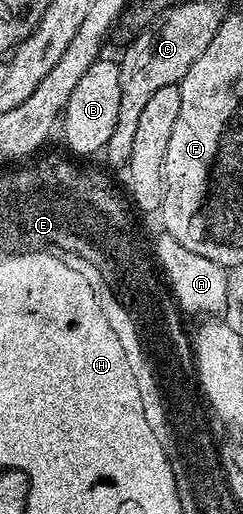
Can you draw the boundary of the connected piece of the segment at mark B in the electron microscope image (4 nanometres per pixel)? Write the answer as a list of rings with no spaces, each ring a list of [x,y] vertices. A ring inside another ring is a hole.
[[[99,57],[80,77],[76,89],[68,97],[64,114],[60,119],[60,131],[66,134],[66,143],[75,151],[73,154],[94,155],[105,148],[116,127],[117,114],[120,112],[120,73],[118,63],[107,57]]]

